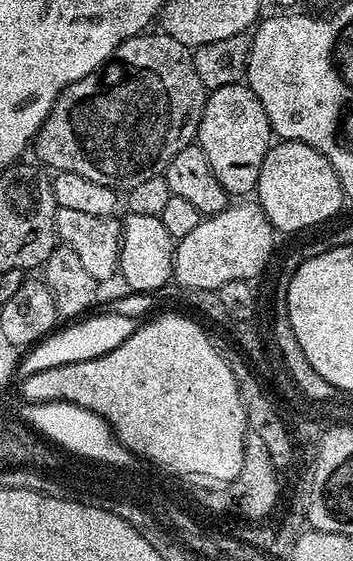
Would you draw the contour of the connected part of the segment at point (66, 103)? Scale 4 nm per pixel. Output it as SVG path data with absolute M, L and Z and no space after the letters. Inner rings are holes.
M152 33L135 34L118 44L103 66L90 72L90 76L82 76L82 80L70 84L56 97L54 108L50 108L34 139L34 150L36 146L36 154L45 167L53 166L56 172L74 172L86 176L86 180L94 180L94 184L127 192L145 180L161 177L170 160L174 160L182 148L197 141L209 91L205 90L202 80L198 80L192 50L168 34Z

